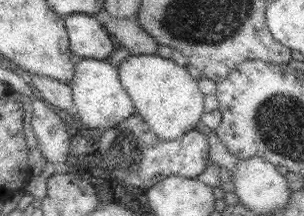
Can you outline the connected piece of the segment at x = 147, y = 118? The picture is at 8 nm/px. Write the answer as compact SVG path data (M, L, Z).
M133 55L124 59L118 66L120 81L124 89L128 92L131 100L136 106L136 114L140 114L143 120L158 137L172 141L182 137L190 130L194 130L205 114L205 95L200 91L198 80L195 79L188 70L180 67L172 59L164 59L160 55Z

